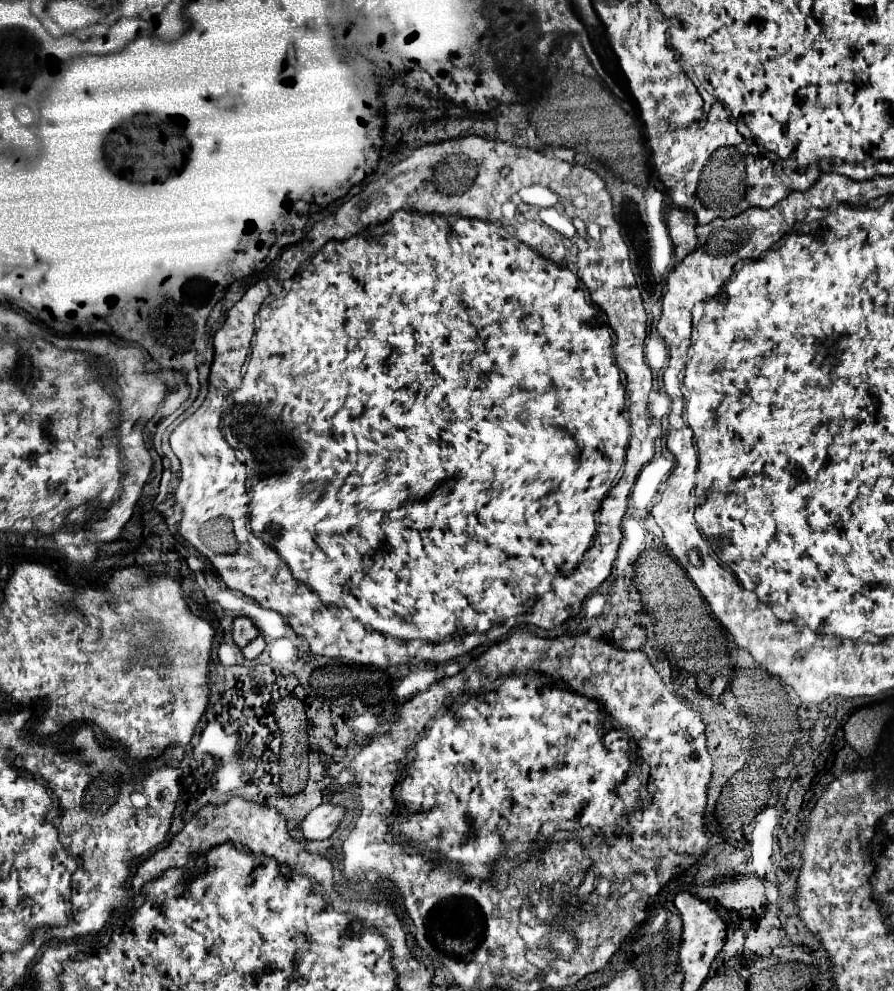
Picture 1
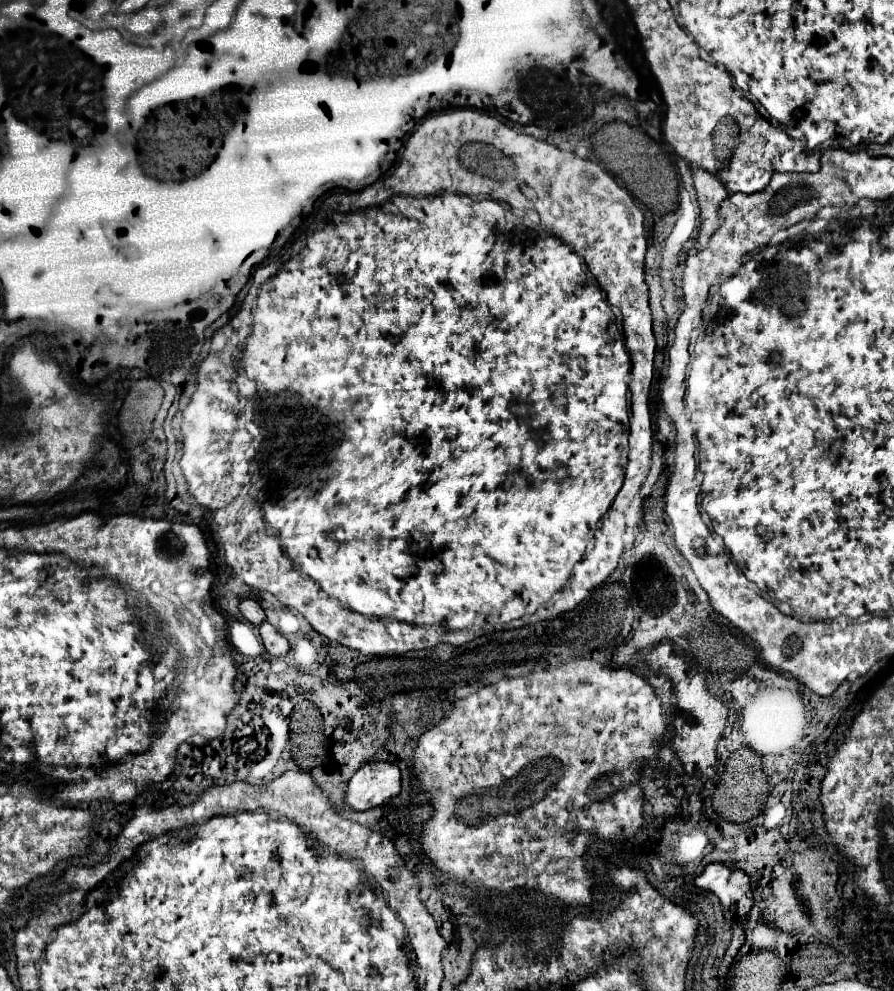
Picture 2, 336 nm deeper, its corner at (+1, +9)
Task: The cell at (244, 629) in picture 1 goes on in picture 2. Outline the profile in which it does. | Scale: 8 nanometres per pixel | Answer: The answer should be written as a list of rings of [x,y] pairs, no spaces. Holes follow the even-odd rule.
[[[246,598],[246,600],[240,602],[240,612],[254,626],[260,626],[266,620],[266,614],[264,614],[262,606],[256,600],[250,600],[250,598]]]

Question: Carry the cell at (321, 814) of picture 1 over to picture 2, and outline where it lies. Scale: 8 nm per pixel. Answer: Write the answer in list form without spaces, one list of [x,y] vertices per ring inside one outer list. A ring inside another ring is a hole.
[[[392,762],[364,764],[350,780],[346,804],[354,810],[368,810],[388,802],[402,790],[400,768]]]

